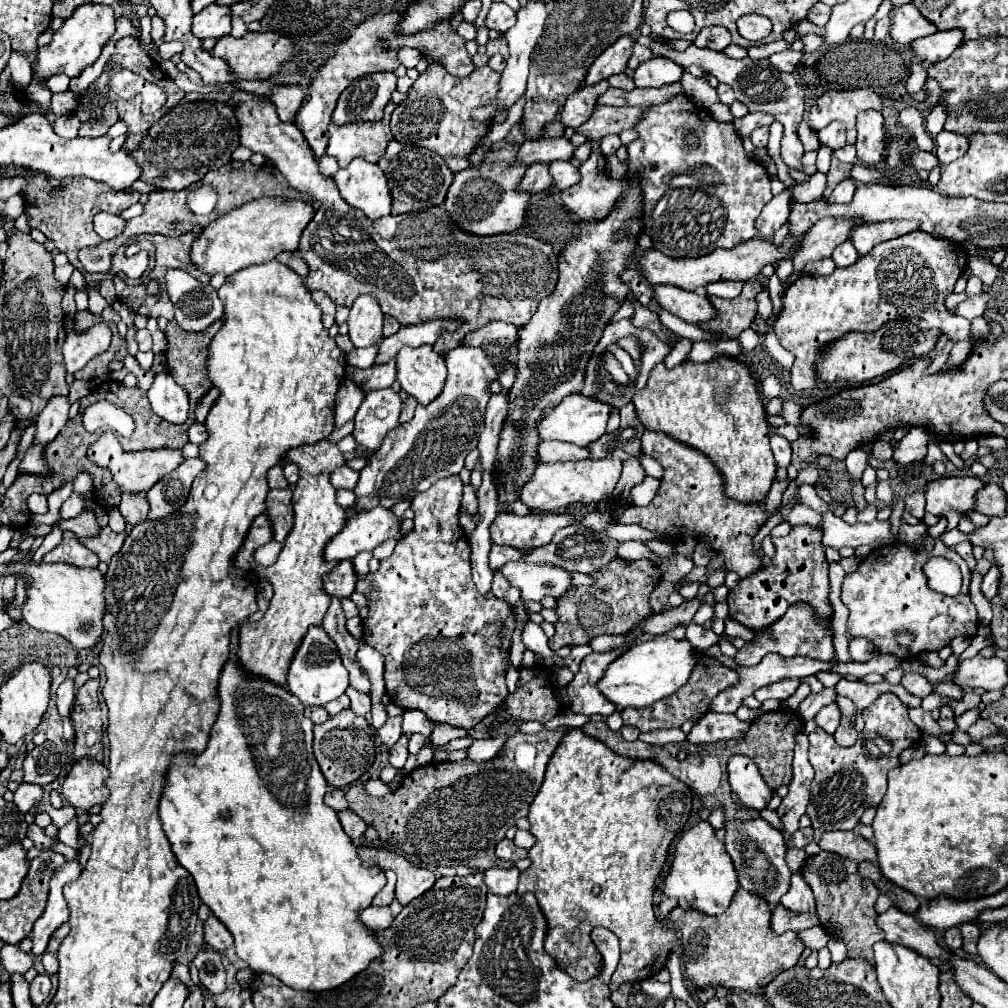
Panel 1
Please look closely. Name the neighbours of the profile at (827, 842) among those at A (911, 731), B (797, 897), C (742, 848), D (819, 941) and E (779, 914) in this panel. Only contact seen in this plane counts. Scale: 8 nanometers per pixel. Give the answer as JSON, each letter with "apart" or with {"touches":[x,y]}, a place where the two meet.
{"A":{"touches":[836,830]},"B":"apart","C":"apart","D":"apart","E":"apart"}

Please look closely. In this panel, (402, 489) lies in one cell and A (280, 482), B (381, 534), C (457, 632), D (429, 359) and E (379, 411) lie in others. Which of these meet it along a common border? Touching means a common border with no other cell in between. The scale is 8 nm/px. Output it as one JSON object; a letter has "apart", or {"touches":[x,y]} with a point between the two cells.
{"A":"apart","B":{"touches":[372,508]},"C":{"touches":[434,482]},"D":{"touches":[443,385]},"E":{"touches":[385,436]}}

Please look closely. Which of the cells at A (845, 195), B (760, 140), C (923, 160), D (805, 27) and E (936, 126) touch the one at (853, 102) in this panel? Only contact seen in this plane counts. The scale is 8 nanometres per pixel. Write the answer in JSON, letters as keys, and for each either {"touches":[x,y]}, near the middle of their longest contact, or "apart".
{"A":"apart","B":"apart","C":"apart","D":"apart","E":"apart"}

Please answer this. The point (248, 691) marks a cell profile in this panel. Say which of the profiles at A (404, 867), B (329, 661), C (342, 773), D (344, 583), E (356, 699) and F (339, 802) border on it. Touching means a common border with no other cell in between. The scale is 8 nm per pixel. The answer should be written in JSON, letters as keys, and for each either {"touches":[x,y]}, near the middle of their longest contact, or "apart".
{"A":{"touches":[369,863]},"B":{"touches":[295,697]},"C":{"touches":[316,760]},"D":"apart","E":"apart","F":{"touches":[325,803]}}

